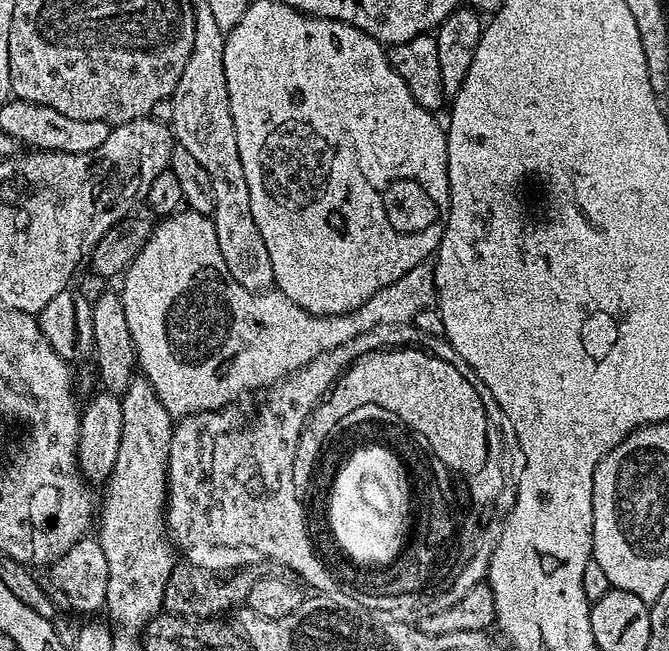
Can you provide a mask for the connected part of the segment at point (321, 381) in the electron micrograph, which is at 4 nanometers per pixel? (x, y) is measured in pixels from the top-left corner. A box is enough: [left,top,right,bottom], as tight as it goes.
[166,324,426,596]

